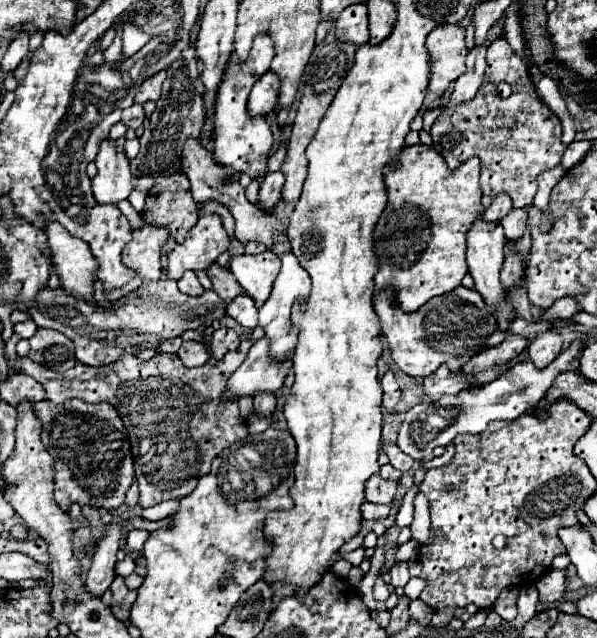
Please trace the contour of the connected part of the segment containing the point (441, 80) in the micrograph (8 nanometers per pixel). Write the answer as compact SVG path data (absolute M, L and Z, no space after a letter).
M447 25L433 29L427 37L427 49L431 57L429 91L441 97L445 89L465 73L465 27Z

